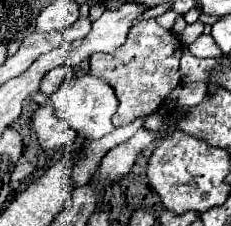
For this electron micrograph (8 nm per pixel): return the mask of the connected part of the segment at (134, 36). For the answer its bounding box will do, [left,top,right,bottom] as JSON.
[91,19,181,127]

